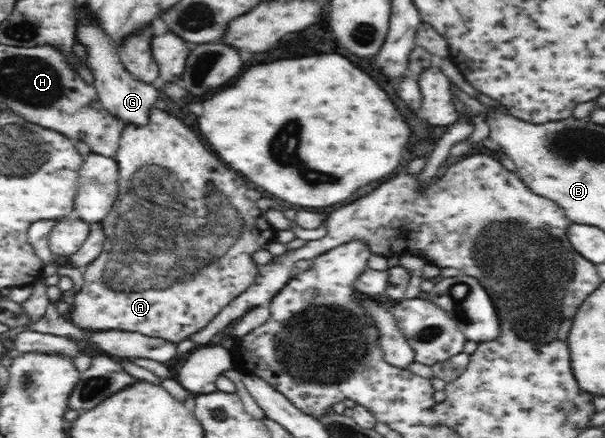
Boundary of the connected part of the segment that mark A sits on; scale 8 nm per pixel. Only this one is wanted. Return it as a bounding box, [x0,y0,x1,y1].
[61,109,277,343]

